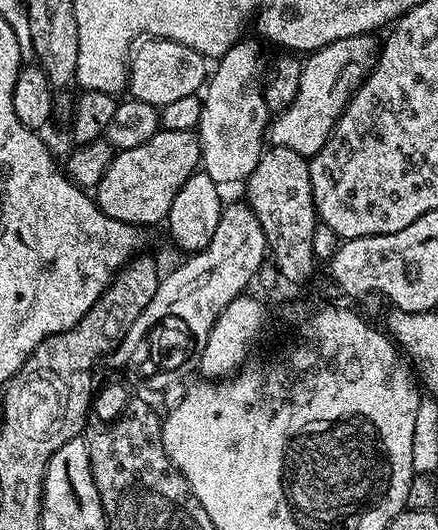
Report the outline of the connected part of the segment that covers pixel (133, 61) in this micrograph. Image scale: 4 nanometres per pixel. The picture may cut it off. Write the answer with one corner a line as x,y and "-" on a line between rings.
161,37
139,39
131,47
128,56
127,83
131,97
157,108
176,102
177,99
197,95
208,79
207,57
175,40

